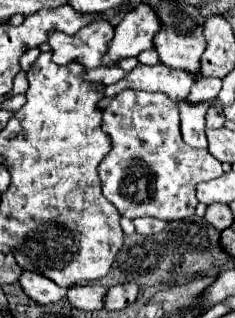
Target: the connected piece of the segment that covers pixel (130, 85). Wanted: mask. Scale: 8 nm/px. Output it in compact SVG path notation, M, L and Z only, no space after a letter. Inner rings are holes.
M162 63L158 65L136 65L126 79L107 86L106 97L114 97L124 89L144 89L144 91L160 91L172 97L174 101L184 101L192 81L196 77L188 71L172 69Z

